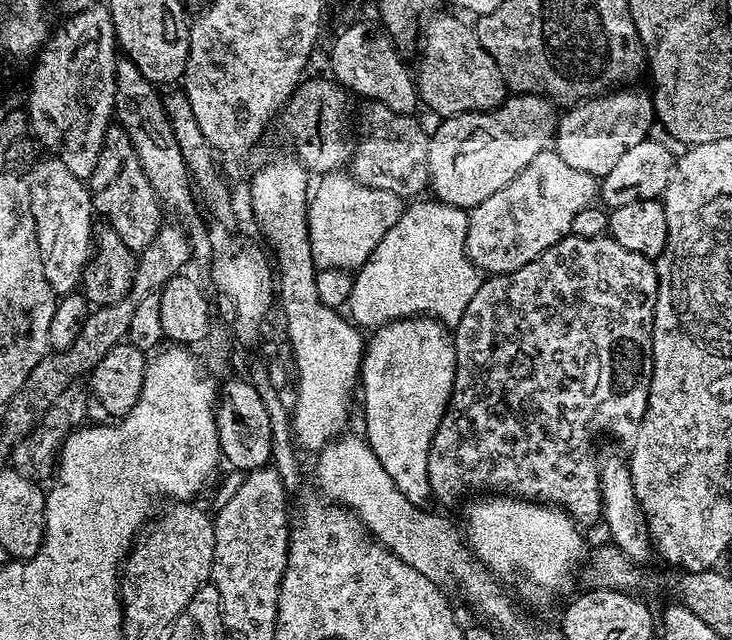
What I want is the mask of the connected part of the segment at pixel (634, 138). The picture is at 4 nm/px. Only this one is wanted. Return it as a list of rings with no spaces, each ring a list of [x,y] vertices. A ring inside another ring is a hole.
[[[609,90],[590,100],[582,100],[571,105],[565,116],[563,113],[559,117],[554,150],[562,162],[574,166],[574,170],[580,170],[582,174],[603,178],[618,166],[626,150],[649,139],[654,123],[652,97],[647,91],[628,91],[632,90]]]

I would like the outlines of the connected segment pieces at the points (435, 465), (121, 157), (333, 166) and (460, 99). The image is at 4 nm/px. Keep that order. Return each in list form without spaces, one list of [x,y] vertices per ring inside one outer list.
[[[569,234],[563,240],[558,241],[556,245],[550,246],[540,256],[530,261],[528,265],[522,266],[521,269],[514,270],[512,273],[503,273],[501,276],[489,275],[483,281],[478,290],[478,294],[474,294],[474,298],[470,298],[470,306],[466,306],[466,310],[462,314],[462,318],[454,325],[454,339],[456,342],[456,377],[454,378],[454,386],[452,393],[448,399],[448,405],[444,411],[442,422],[438,426],[438,430],[434,434],[434,442],[430,446],[430,458],[428,459],[428,481],[432,487],[432,495],[437,501],[439,500],[460,500],[467,492],[476,492],[472,494],[507,494],[510,496],[519,496],[522,500],[535,500],[542,504],[554,504],[558,508],[564,509],[572,515],[573,520],[581,526],[587,526],[601,519],[604,503],[602,502],[602,494],[600,493],[600,469],[598,467],[597,457],[592,457],[592,435],[595,432],[609,432],[616,440],[625,440],[631,442],[636,439],[642,418],[646,414],[646,406],[648,405],[648,395],[650,394],[650,382],[652,381],[652,323],[654,322],[654,310],[656,309],[656,295],[658,294],[658,278],[656,277],[656,265],[653,261],[646,259],[642,254],[634,254],[634,250],[626,250],[626,246],[618,246],[618,242],[613,240],[611,235],[603,236],[577,236]]]
[[[119,126],[109,127],[104,135],[104,145],[98,154],[98,162],[87,181],[88,191],[92,193],[92,207],[97,217],[105,216],[107,227],[112,228],[122,242],[133,252],[139,254],[155,241],[162,227],[160,212],[162,203],[156,196],[150,178],[146,176],[138,150],[124,129]]]
[[[325,76],[305,79],[278,118],[278,126],[292,139],[300,163],[316,174],[347,169],[358,143],[357,133],[352,133],[353,97],[343,84]]]
[[[459,15],[436,16],[428,24],[428,29],[423,29],[422,36],[428,41],[424,44],[424,53],[420,56],[420,76],[415,77],[416,90],[419,99],[432,112],[437,112],[437,117],[457,116],[463,112],[490,112],[503,104],[506,99],[506,85],[494,58],[486,54],[482,42],[478,42],[476,29],[471,23],[467,24]]]

